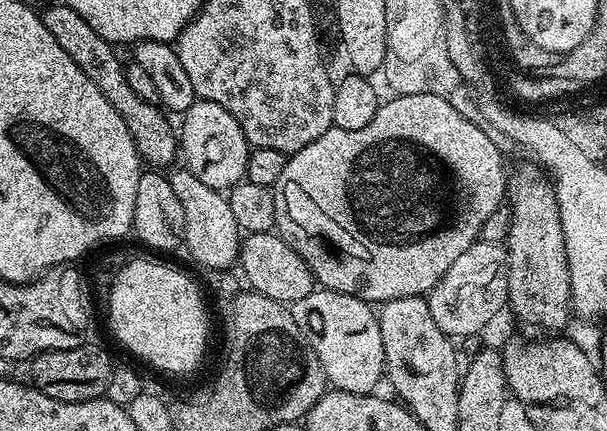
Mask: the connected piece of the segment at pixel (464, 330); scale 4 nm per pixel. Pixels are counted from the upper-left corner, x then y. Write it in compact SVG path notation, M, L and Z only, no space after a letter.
M477 241L453 265L449 265L449 273L437 281L437 285L426 296L429 313L433 313L433 321L437 321L437 329L441 329L449 337L466 337L479 335L482 327L487 327L499 315L499 310L508 306L507 301L507 248L502 242L485 243Z

